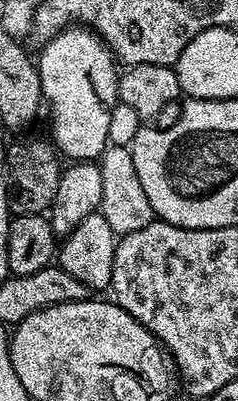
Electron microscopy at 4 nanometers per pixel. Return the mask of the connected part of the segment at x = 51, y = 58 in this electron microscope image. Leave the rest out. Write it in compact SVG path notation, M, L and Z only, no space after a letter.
M86 26L63 29L40 49L42 51L39 57L37 56L36 65L41 79L44 104L46 108L49 107L52 144L64 158L69 157L68 160L77 163L98 160L109 145L109 120L119 98L119 67L113 52Z

